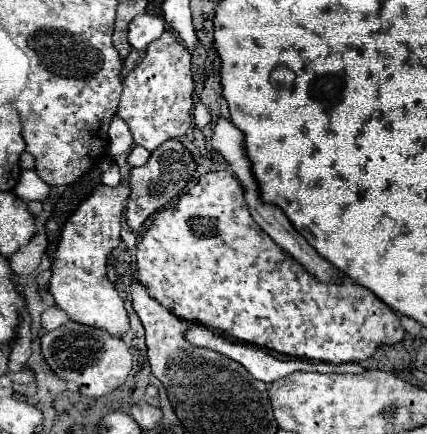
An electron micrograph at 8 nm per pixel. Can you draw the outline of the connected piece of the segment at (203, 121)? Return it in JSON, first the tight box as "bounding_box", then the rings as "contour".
{"bounding_box":[192,101,212,129],"contour":[[[196,101],[196,103],[194,103],[192,115],[194,115],[194,123],[196,123],[198,129],[202,129],[204,125],[208,125],[210,119],[212,119],[212,117],[210,117],[210,109],[208,109],[202,101]]]}

